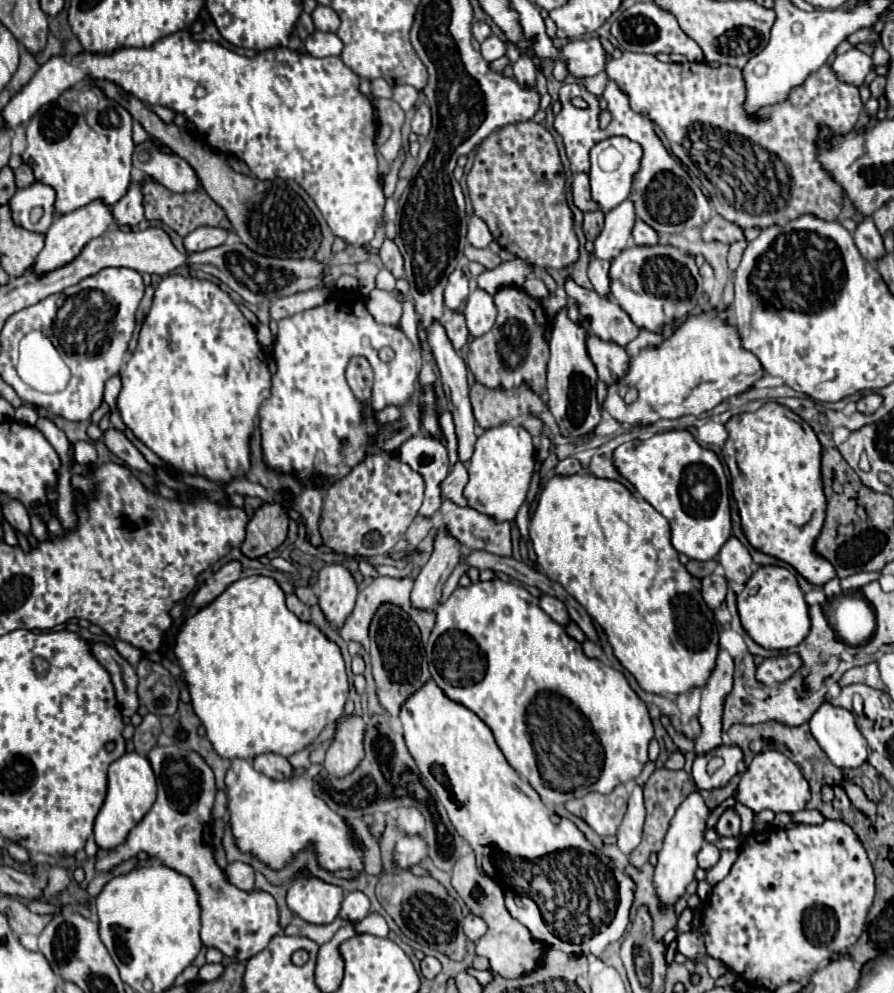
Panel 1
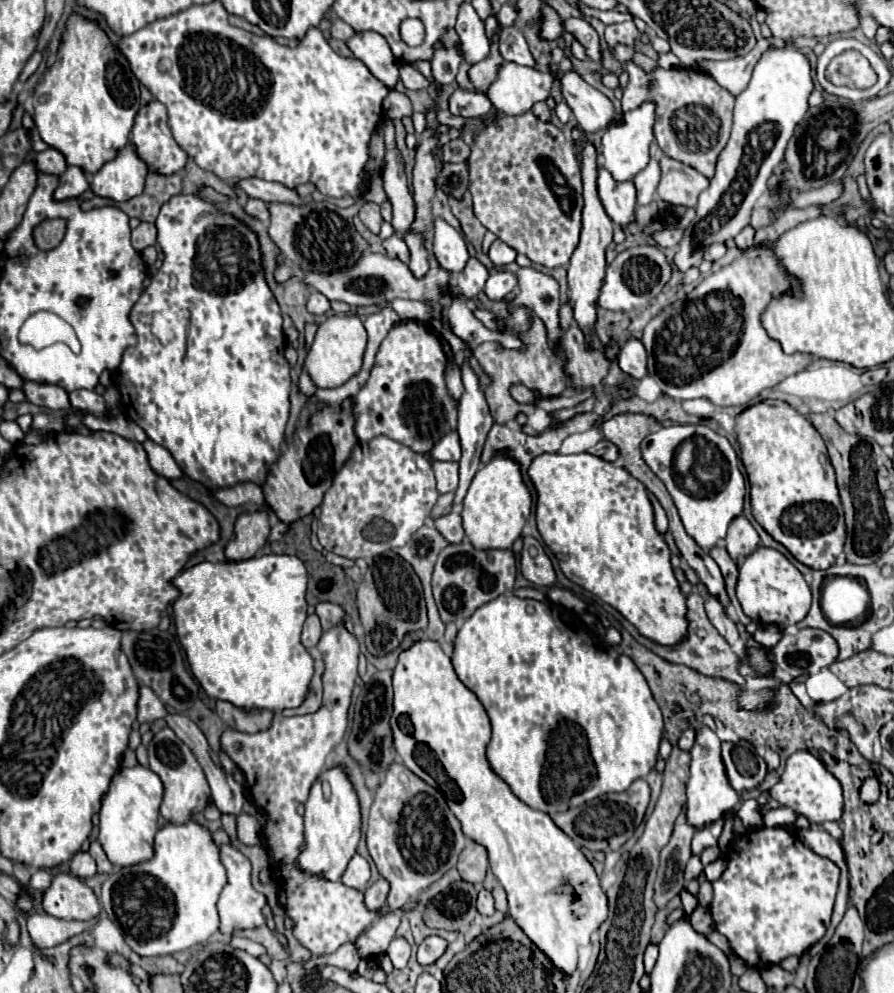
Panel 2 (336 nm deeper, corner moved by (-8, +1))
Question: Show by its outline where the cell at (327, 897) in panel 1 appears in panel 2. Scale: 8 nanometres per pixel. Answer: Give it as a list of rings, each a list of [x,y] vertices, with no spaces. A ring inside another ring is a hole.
[[[342,768],[326,770],[312,786],[304,812],[304,844],[300,848],[296,868],[306,874],[336,882],[348,868],[360,842],[360,806],[358,796]]]

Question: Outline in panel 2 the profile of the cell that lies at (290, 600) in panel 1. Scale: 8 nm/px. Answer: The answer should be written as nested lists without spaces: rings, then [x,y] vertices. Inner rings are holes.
[[[310,614],[304,622],[304,630],[302,630],[302,644],[306,648],[312,648],[318,644],[322,636],[322,626],[320,626],[320,618],[316,614]]]

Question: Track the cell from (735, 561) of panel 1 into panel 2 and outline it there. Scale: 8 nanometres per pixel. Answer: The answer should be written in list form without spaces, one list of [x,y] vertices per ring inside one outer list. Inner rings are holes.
[[[738,516],[736,520],[732,520],[724,544],[732,560],[736,564],[742,564],[746,556],[750,556],[760,546],[760,536],[744,516]]]

